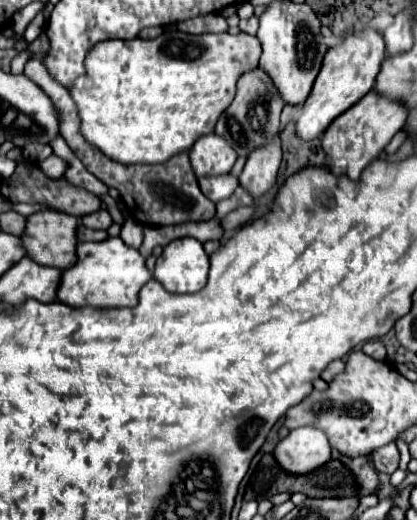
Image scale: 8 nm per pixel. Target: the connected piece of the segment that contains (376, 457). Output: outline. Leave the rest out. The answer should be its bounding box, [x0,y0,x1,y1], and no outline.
[371,441,399,473]

